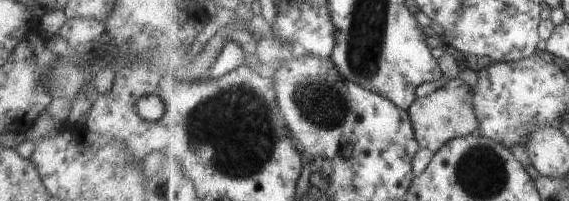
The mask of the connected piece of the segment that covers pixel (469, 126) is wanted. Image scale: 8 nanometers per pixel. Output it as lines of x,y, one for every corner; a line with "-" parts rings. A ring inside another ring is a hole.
459,76
448,80
445,86
438,88
430,95
417,97
417,101
410,107
409,112
419,145
436,153
451,139
479,131
479,119
473,97
473,87

